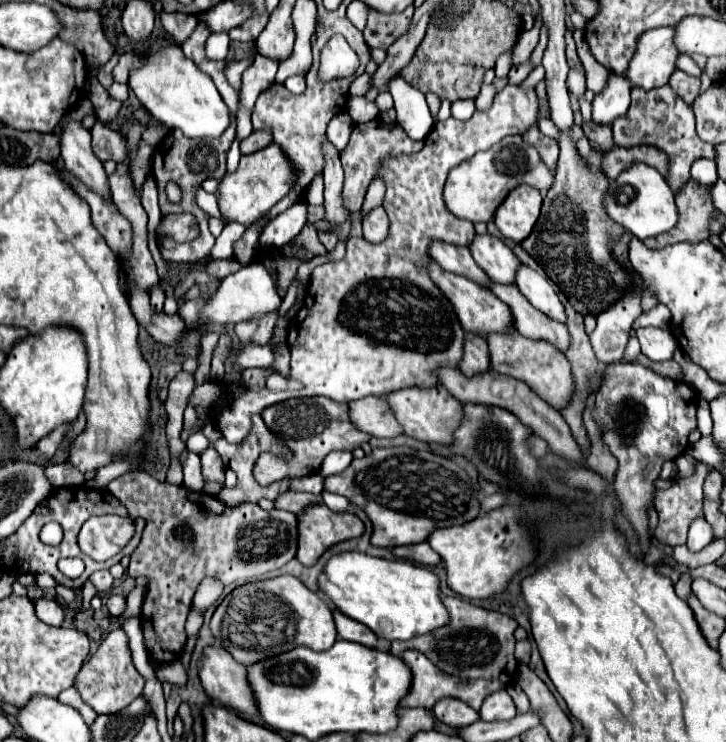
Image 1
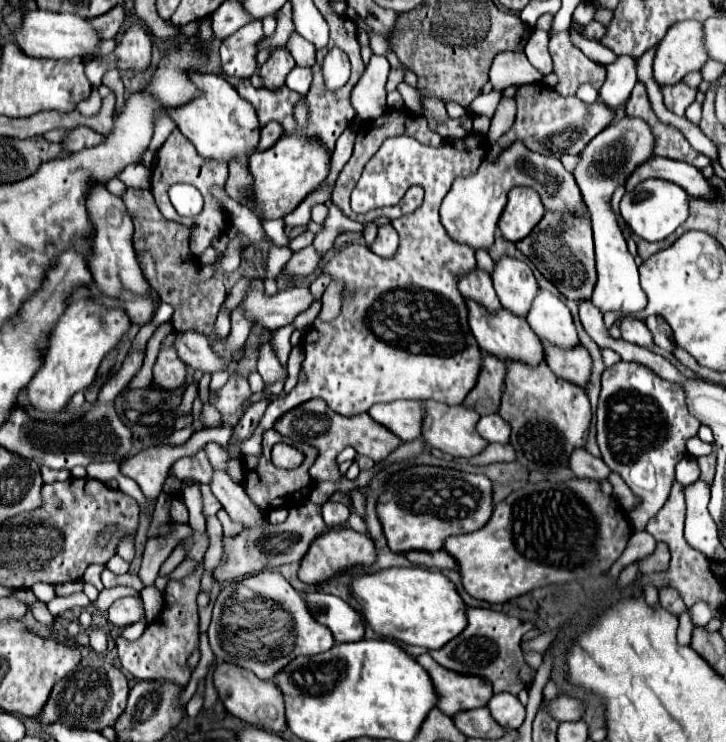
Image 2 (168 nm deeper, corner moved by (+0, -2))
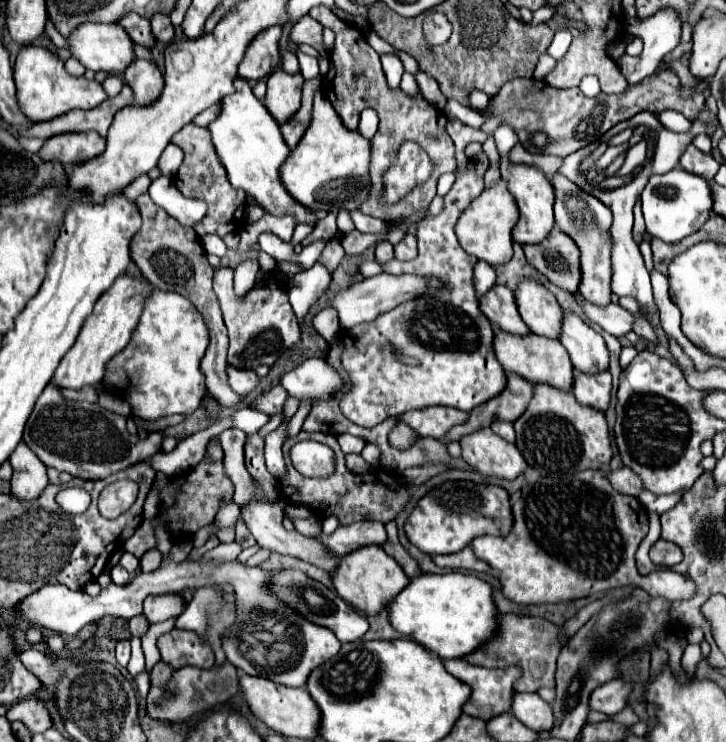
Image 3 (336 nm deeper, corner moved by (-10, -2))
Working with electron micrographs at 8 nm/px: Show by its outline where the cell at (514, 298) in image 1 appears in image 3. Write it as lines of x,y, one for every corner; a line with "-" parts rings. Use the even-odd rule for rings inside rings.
577,372
575,384
573,384
573,394
579,400
579,404
605,412
609,408
609,400
611,400
611,374
601,372
601,374
589,376
589,374

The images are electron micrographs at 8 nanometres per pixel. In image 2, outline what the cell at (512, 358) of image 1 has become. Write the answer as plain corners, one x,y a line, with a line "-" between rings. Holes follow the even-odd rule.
505,360
505,392
501,398
501,418
511,424
511,444
517,450
517,460
531,472
543,476
567,468
573,448
585,446
591,422
591,406
583,388
553,376
551,368
541,362
537,366

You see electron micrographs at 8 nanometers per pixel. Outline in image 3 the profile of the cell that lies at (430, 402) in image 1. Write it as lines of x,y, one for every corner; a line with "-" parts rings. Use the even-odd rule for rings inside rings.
491,428
461,438
461,448
463,460
479,470
483,476
515,480
527,468
527,462
515,448
515,444
509,444
495,436

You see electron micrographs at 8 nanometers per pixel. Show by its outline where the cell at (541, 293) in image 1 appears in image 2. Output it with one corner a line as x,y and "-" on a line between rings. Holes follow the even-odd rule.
539,288
527,314
527,322
539,338
545,338
561,348
571,348
579,342
569,308
561,298
553,296
545,288

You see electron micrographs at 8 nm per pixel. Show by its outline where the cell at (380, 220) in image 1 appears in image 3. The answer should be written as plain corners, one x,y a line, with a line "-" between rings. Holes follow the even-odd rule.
407,234
397,246
395,246
395,258
397,260
413,260
417,256
417,238

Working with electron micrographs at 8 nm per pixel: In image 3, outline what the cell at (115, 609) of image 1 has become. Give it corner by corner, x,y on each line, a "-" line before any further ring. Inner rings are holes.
159,594
145,598
145,610
149,622
163,622
169,618
177,618
185,608
185,598
181,594

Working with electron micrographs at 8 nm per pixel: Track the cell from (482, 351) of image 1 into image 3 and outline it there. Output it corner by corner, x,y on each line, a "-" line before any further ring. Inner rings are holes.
509,374
507,376
507,388
499,396
495,396
493,400
489,400
489,402
477,406
475,410
471,410
469,420
461,426
455,426
443,438
443,442
447,444
451,440
459,440
463,434
477,432
479,428
489,428
495,420
515,422
527,410
531,396
533,396
533,384
529,384
521,376

